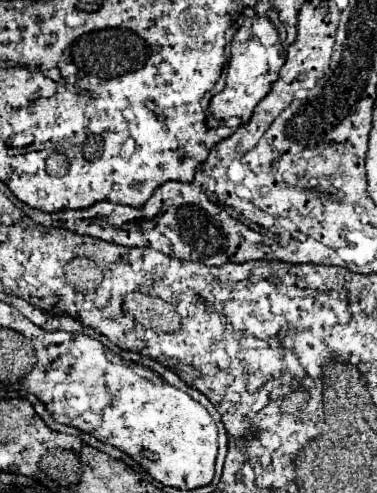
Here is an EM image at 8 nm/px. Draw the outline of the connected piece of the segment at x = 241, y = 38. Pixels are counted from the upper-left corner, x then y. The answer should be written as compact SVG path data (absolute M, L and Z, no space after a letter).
M244 19L244 23L236 31L230 43L226 87L210 101L210 111L216 119L228 119L236 115L246 123L252 117L252 111L260 103L260 99L264 99L264 95L268 95L268 91L272 89L272 83L278 79L279 71L285 63L285 58L281 55L281 46L277 44L265 47L256 35L248 35L248 30L252 30L251 25L245 24L248 21L250 19Z

